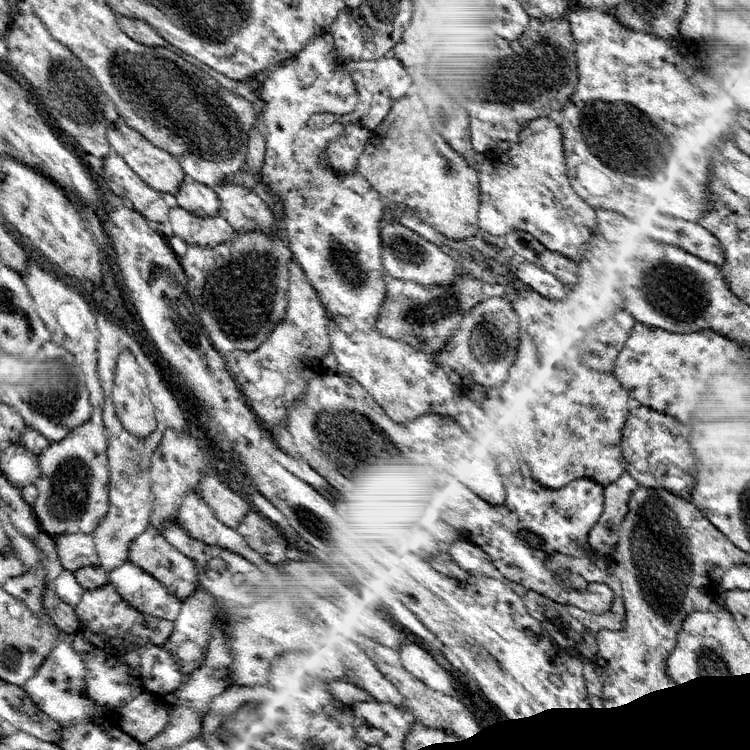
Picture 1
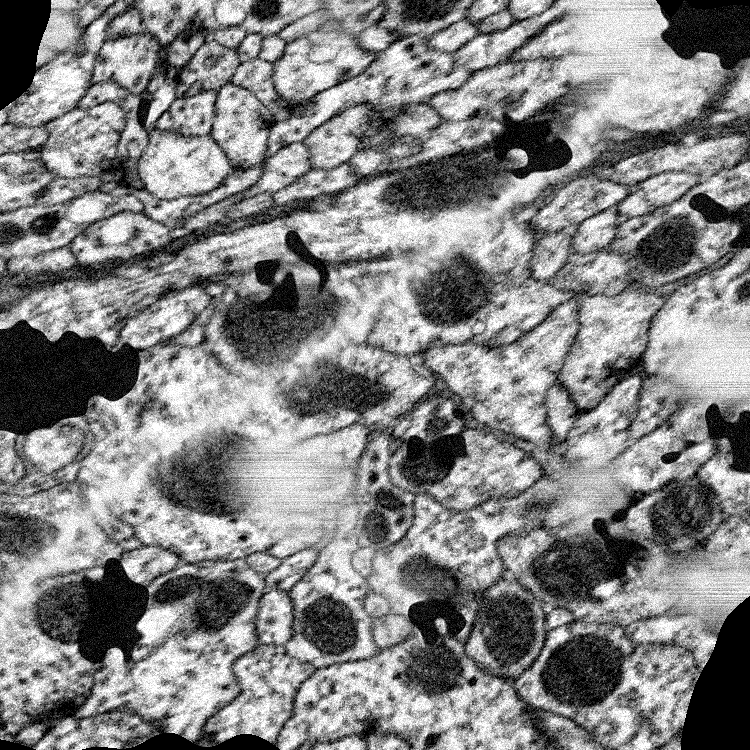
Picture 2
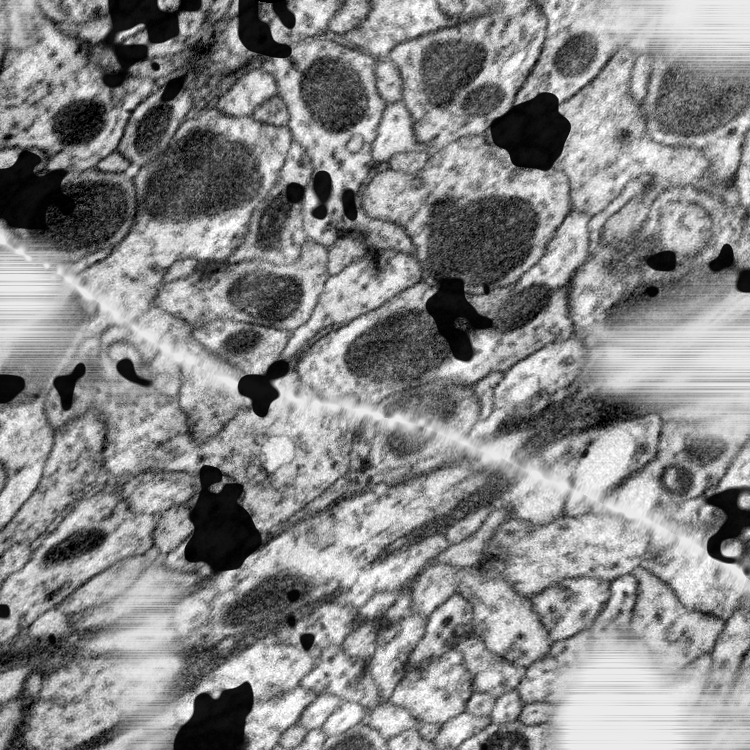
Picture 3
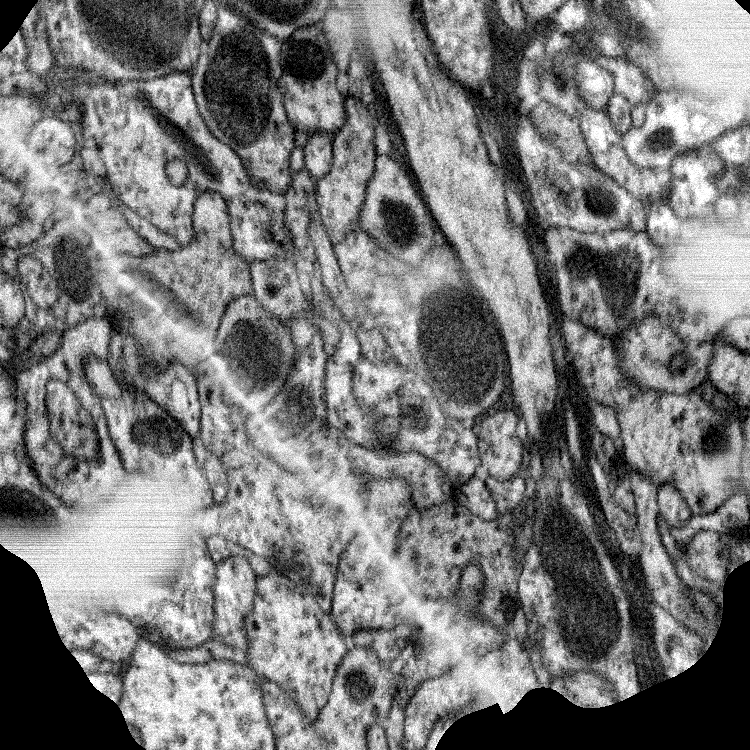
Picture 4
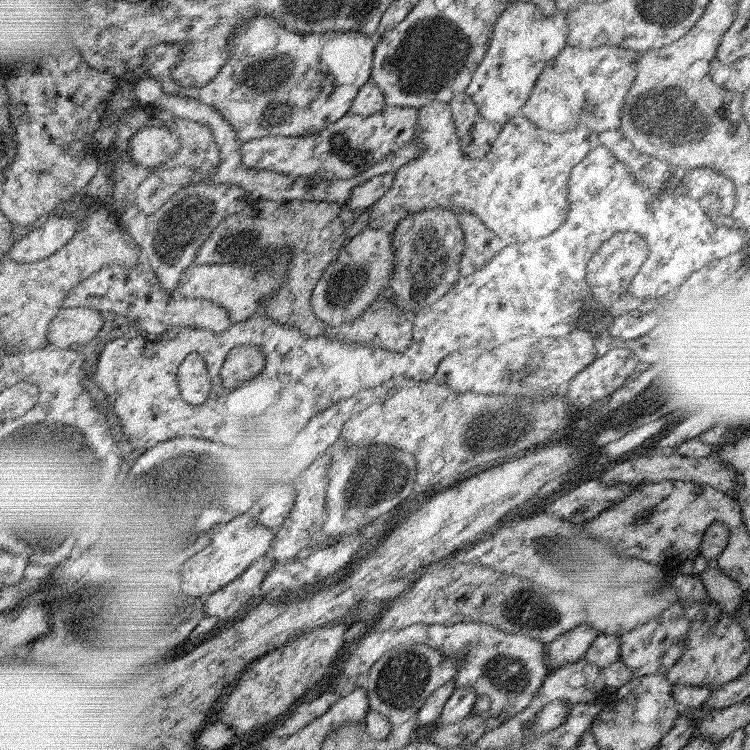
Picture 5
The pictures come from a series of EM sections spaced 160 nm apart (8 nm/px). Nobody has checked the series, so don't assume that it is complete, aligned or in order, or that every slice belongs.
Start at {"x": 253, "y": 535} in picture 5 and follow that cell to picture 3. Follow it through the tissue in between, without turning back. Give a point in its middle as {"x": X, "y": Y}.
{"x": 115, "y": 581}

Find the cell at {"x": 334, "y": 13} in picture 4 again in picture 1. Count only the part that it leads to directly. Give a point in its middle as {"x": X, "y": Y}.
{"x": 120, "y": 179}

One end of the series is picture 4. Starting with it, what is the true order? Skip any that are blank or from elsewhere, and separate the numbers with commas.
4, 5, 1, 2, 3

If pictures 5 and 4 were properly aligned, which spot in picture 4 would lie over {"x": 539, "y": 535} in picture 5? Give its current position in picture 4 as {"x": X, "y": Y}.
{"x": 562, "y": 261}

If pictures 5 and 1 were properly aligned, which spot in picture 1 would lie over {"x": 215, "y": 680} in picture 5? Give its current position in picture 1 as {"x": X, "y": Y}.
{"x": 37, "y": 176}

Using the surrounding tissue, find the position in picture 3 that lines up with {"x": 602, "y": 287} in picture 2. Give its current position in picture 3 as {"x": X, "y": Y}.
{"x": 177, "y": 468}

